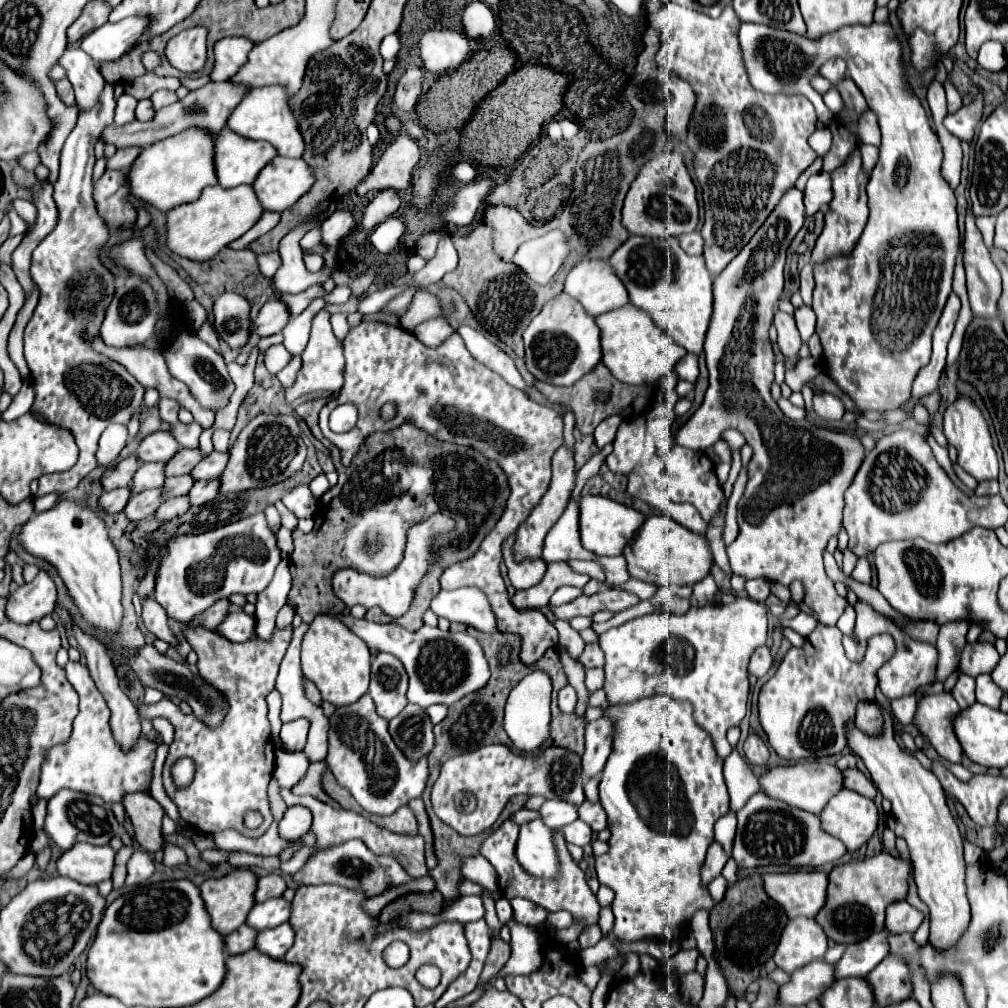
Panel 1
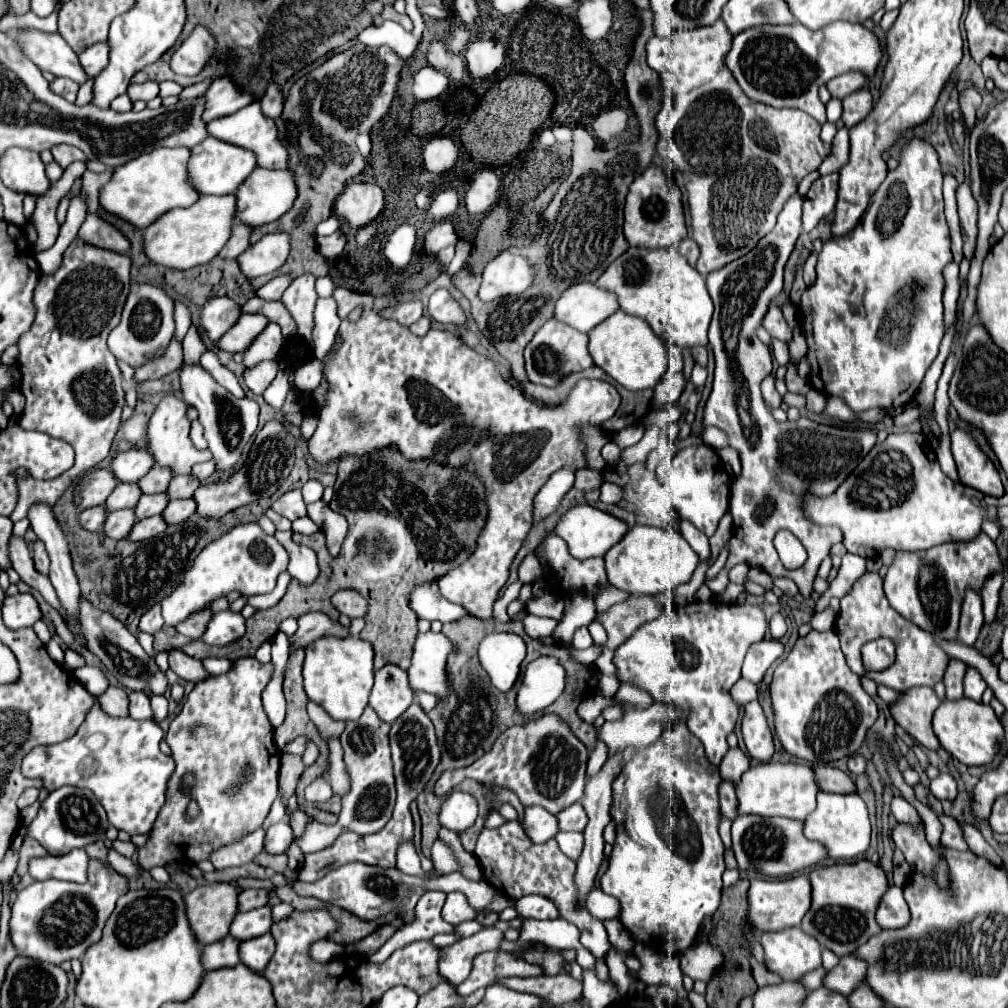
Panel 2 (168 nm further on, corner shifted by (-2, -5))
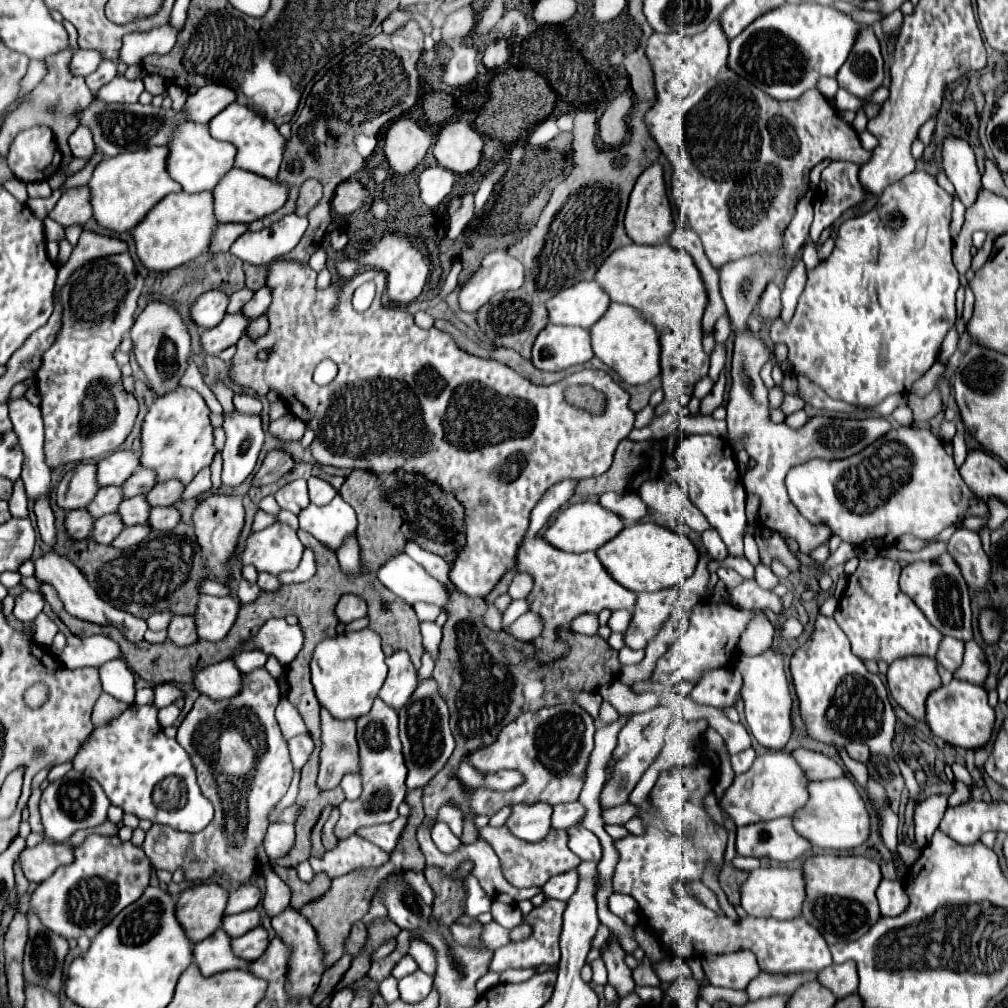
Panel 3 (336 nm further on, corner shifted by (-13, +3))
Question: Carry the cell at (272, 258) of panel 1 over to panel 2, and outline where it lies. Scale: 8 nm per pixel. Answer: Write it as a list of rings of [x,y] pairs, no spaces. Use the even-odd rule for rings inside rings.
[[[266,234],[260,242],[248,246],[248,250],[238,256],[242,272],[250,278],[278,272],[290,252],[288,240],[290,240],[288,234]]]

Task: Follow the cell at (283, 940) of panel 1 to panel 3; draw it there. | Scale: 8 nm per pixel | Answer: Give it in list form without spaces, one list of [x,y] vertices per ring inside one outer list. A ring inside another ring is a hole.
[[[257,926],[239,938],[231,938],[233,954],[245,960],[257,960],[265,952],[267,944],[267,930],[263,926]]]

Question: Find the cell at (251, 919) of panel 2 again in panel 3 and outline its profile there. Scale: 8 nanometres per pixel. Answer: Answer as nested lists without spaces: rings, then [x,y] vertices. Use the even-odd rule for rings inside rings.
[[[255,910],[231,914],[231,916],[223,916],[223,924],[221,924],[221,928],[223,928],[231,938],[241,936],[241,934],[253,930],[255,926],[259,926],[259,912],[255,912]]]

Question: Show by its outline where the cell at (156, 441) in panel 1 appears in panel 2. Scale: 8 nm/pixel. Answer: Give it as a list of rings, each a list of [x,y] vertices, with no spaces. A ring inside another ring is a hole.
[[[146,448],[128,450],[128,452],[120,452],[114,458],[112,472],[120,482],[136,482],[138,478],[146,476],[146,472],[150,472],[152,466],[154,466],[154,456],[150,456]]]

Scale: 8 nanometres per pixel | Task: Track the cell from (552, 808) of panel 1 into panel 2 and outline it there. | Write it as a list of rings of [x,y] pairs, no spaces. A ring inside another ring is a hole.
[[[528,806],[526,808],[526,818],[522,822],[522,828],[536,844],[554,838],[560,830],[558,818],[550,812],[546,812],[546,808],[542,808],[542,806]]]

